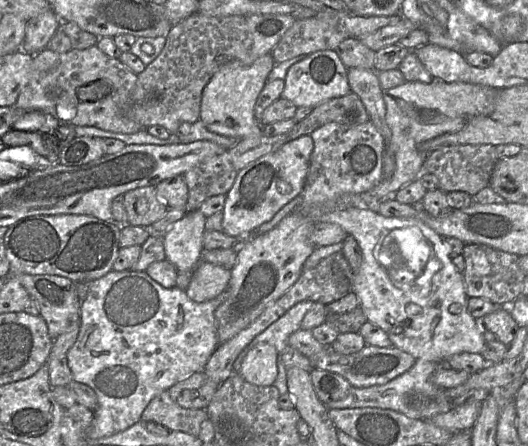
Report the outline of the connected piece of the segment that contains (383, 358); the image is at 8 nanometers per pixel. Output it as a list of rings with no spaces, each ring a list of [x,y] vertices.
[[[366,345],[352,354],[340,354],[327,347],[323,352],[309,358],[315,368],[327,370],[343,376],[352,387],[366,388],[383,385],[408,371],[416,362],[409,353],[395,347]]]

